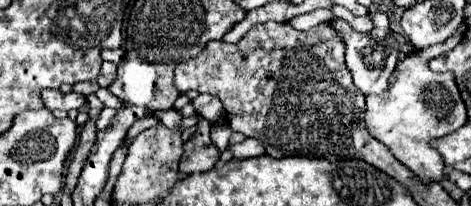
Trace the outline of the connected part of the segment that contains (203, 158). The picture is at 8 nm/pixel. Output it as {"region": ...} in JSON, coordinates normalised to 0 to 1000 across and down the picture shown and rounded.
{"region":[[[425,583],[408,680],[391,689],[391,748],[382,777],[382,835],[391,854],[412,835],[442,835],[467,777],[467,728],[446,680],[446,592]]]}

